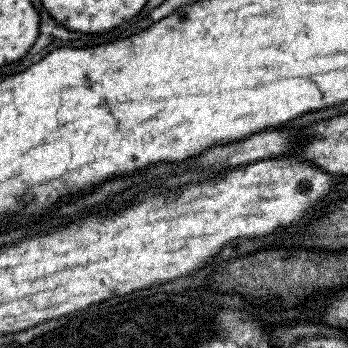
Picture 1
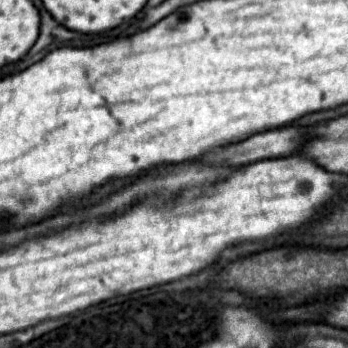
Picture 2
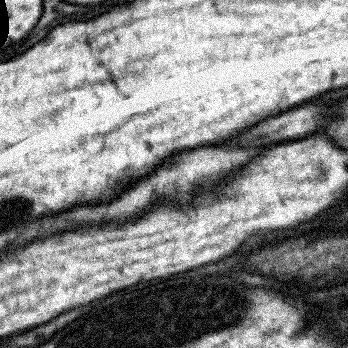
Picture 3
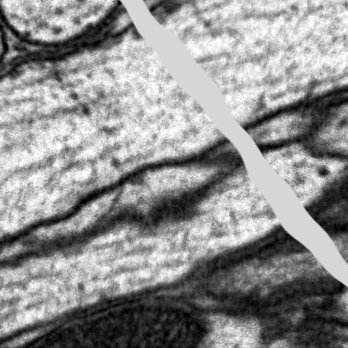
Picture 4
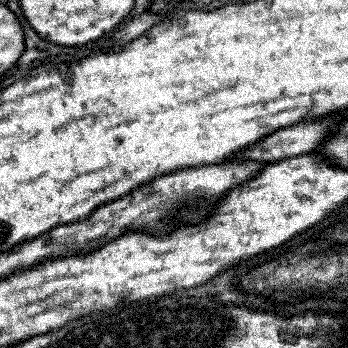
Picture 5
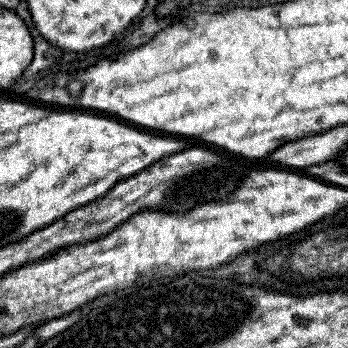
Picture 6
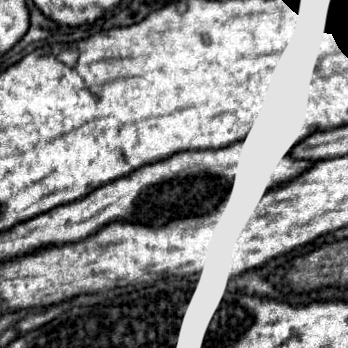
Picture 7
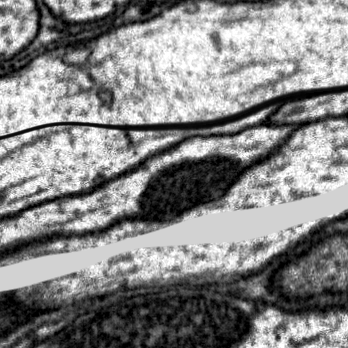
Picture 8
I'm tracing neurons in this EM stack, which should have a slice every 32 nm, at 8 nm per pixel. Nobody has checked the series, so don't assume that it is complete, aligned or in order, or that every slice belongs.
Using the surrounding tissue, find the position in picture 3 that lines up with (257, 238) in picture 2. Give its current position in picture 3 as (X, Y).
(277, 226)

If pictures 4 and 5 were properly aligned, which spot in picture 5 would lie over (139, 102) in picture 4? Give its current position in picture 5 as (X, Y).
(151, 109)

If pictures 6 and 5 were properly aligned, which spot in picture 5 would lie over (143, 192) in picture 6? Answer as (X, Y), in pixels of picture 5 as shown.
(126, 216)

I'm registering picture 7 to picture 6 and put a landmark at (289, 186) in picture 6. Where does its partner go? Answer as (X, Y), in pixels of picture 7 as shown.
(297, 203)

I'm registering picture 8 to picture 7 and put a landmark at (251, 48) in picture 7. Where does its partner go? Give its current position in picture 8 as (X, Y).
(262, 53)

